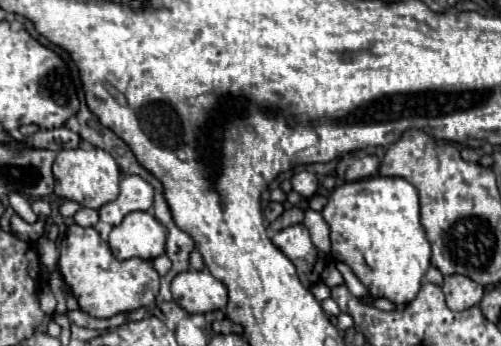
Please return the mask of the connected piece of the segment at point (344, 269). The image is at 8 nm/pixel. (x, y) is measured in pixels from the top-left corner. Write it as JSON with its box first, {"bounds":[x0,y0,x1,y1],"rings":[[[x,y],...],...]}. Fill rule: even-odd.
{"bounds":[336,263,370,298],"rings":[[[336,263],[337,269],[342,274],[345,285],[349,289],[352,295],[357,298],[370,296],[368,289],[357,279],[351,269],[344,263]]]}

